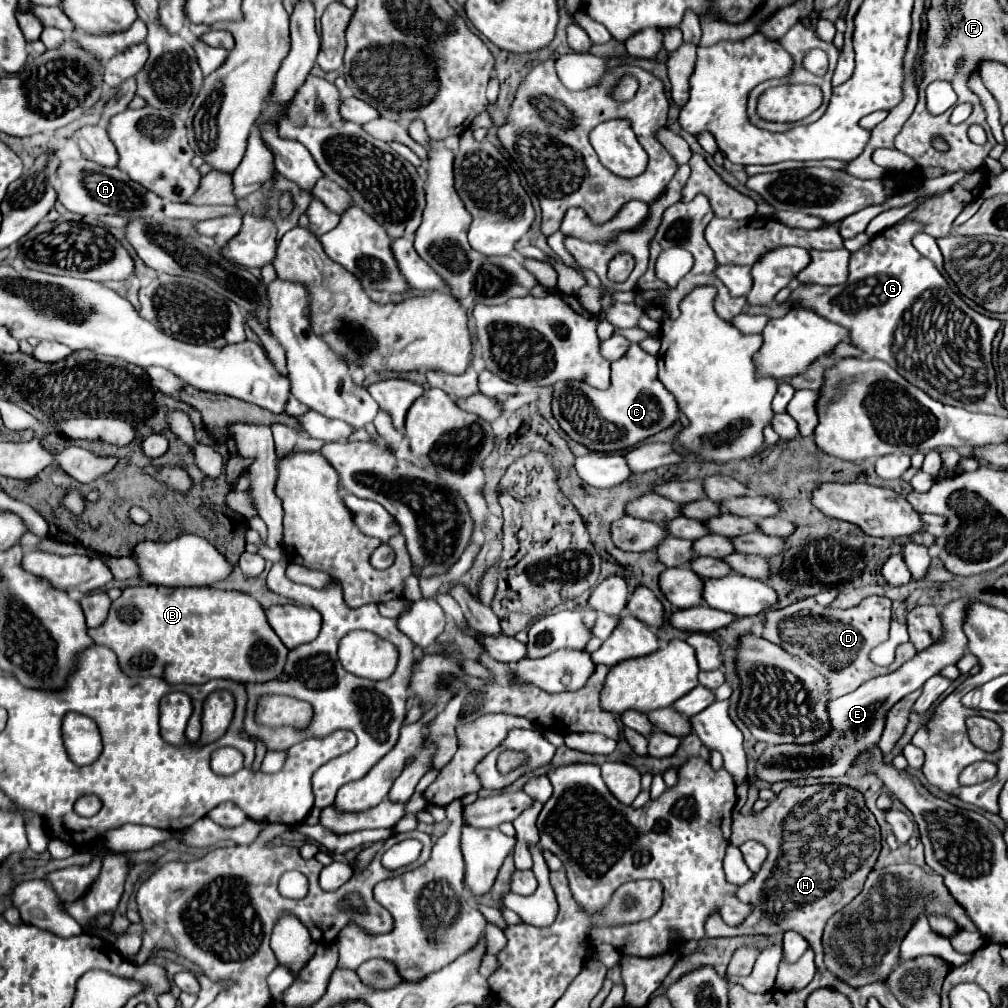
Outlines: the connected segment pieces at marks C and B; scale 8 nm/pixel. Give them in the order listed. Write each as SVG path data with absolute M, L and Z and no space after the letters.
M632 344L620 360L612 362L612 386L608 390L594 390L588 384L556 384L552 412L560 428L592 452L628 450L670 428L680 418L674 396L658 380L658 358L644 352L638 344Z
M132 586L112 602L106 622L88 636L104 644L118 656L118 666L126 676L156 676L168 684L206 684L214 678L232 678L240 682L270 682L280 678L288 658L288 648L266 622L264 608L248 594L214 588L166 588Z

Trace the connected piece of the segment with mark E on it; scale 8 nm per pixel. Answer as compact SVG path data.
M954 600L942 610L942 620L944 620L944 638L934 644L932 648L916 654L910 662L902 664L896 672L886 674L886 676L876 676L868 682L864 682L858 690L834 698L828 702L828 710L832 712L832 724L836 724L836 732L828 736L828 740L820 740L820 744L808 744L808 746L796 746L796 744L780 744L780 746L768 746L766 752L758 758L756 762L756 774L766 780L768 784L772 782L794 782L800 778L834 778L842 776L848 772L848 764L856 760L856 756L868 748L868 744L876 744L882 736L884 730L884 720L886 712L902 700L906 694L918 690L924 686L928 678L938 674L944 666L956 664L964 650L966 650L966 636L962 632L964 624L964 608L968 606L968 600Z

